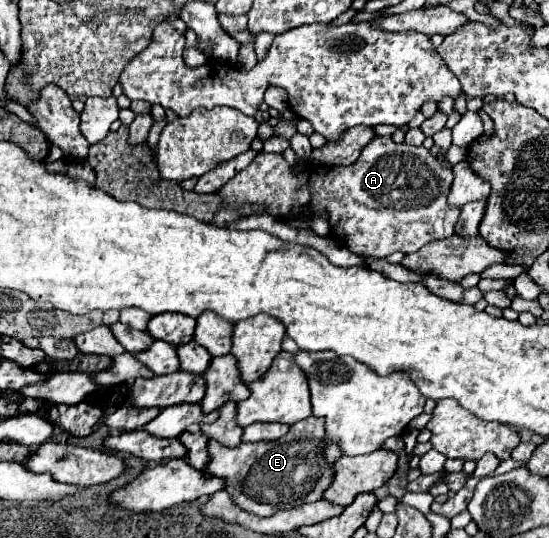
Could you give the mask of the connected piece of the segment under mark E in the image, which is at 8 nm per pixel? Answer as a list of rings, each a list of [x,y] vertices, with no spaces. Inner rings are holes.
[[[310,416],[290,426],[288,434],[274,442],[242,442],[236,448],[222,446],[210,440],[208,474],[226,480],[226,492],[242,508],[256,516],[272,516],[280,510],[290,510],[308,502],[322,500],[324,490],[334,480],[334,462],[342,456],[338,450],[328,450],[324,418]]]

